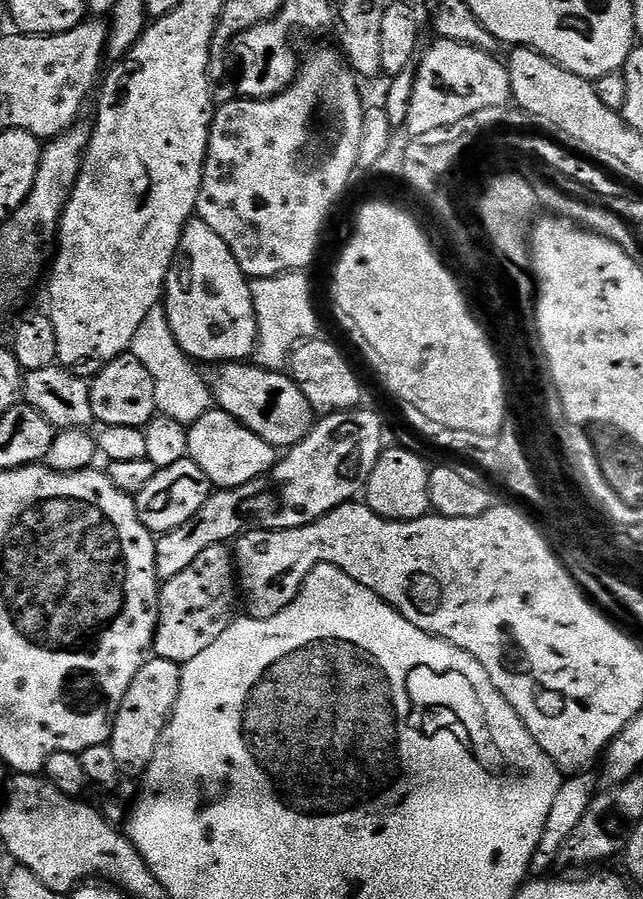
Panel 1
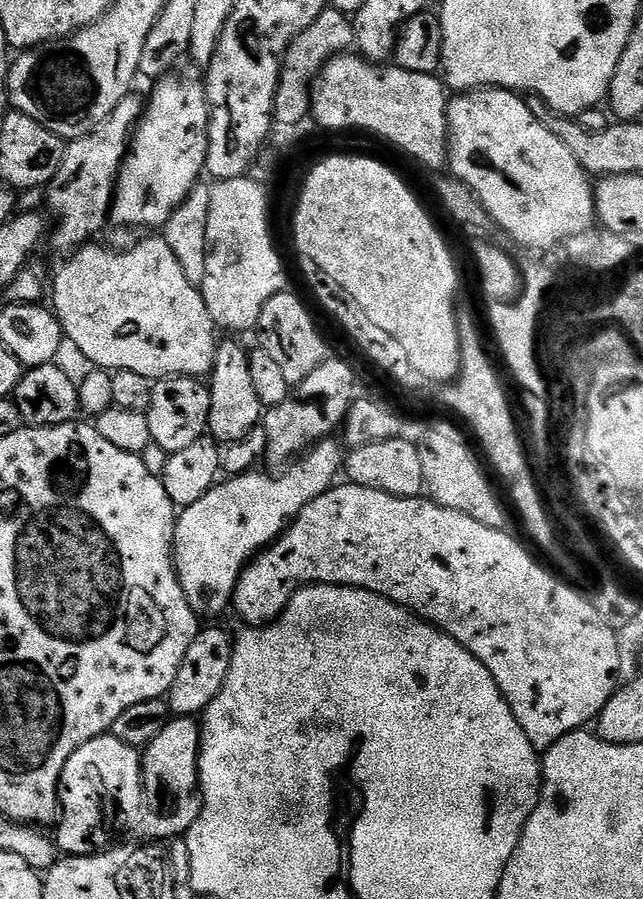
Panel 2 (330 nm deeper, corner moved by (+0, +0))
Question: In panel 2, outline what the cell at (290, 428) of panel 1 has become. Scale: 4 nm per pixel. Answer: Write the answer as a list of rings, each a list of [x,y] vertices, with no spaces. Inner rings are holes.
[[[148,234],[145,240],[137,242],[133,248],[128,248],[125,252],[115,252],[112,248],[103,248],[100,242],[89,242],[73,251],[67,257],[68,260],[56,272],[56,277],[50,280],[50,307],[60,319],[60,325],[64,331],[67,343],[73,344],[86,359],[89,365],[95,366],[100,370],[134,370],[134,374],[142,374],[142,378],[150,378],[153,382],[157,380],[169,380],[172,376],[195,376],[204,378],[209,375],[214,366],[216,357],[216,345],[218,343],[218,329],[216,323],[210,318],[210,310],[206,310],[204,293],[197,285],[182,274],[182,266],[178,266],[178,258],[174,258],[174,250],[164,241],[163,235]]]

